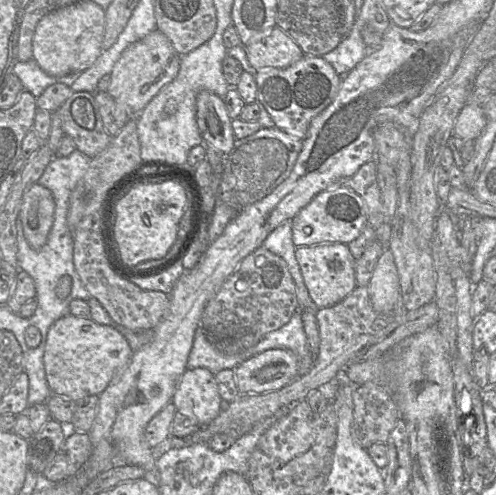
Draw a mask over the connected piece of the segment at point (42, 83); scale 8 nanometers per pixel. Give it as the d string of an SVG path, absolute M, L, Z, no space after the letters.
M34 59L27 62L17 61L12 71L21 81L24 90L27 90L35 98L39 97L48 86L54 83L63 83L70 87L80 75L80 73L70 73L62 77L50 76L42 70Z

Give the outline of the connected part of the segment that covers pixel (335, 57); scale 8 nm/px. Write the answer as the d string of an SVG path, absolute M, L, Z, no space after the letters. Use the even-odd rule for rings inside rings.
M356 21L338 46L322 57L333 66L339 75L346 75L365 56L367 56L367 46L362 39L359 25Z

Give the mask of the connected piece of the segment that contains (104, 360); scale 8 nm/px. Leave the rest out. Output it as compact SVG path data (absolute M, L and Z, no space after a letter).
M68 314L56 320L48 331L43 356L46 380L52 394L73 401L99 396L127 366L133 354L127 339L114 328Z

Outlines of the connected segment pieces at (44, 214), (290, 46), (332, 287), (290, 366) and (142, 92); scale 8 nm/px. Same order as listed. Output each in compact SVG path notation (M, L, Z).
M34 183L24 192L18 218L32 248L39 249L45 245L53 224L54 211L54 198L46 187Z
M278 26L261 40L244 46L248 61L255 69L287 68L305 55L298 44Z
M319 243L295 249L304 284L312 301L319 308L331 307L342 301L356 287L355 259L347 244Z
M270 349L252 356L234 369L239 393L277 390L297 377L298 361L287 349Z
M157 29L131 44L115 63L106 92L126 105L132 114L140 114L158 92L178 74L181 56L174 50L169 39Z

